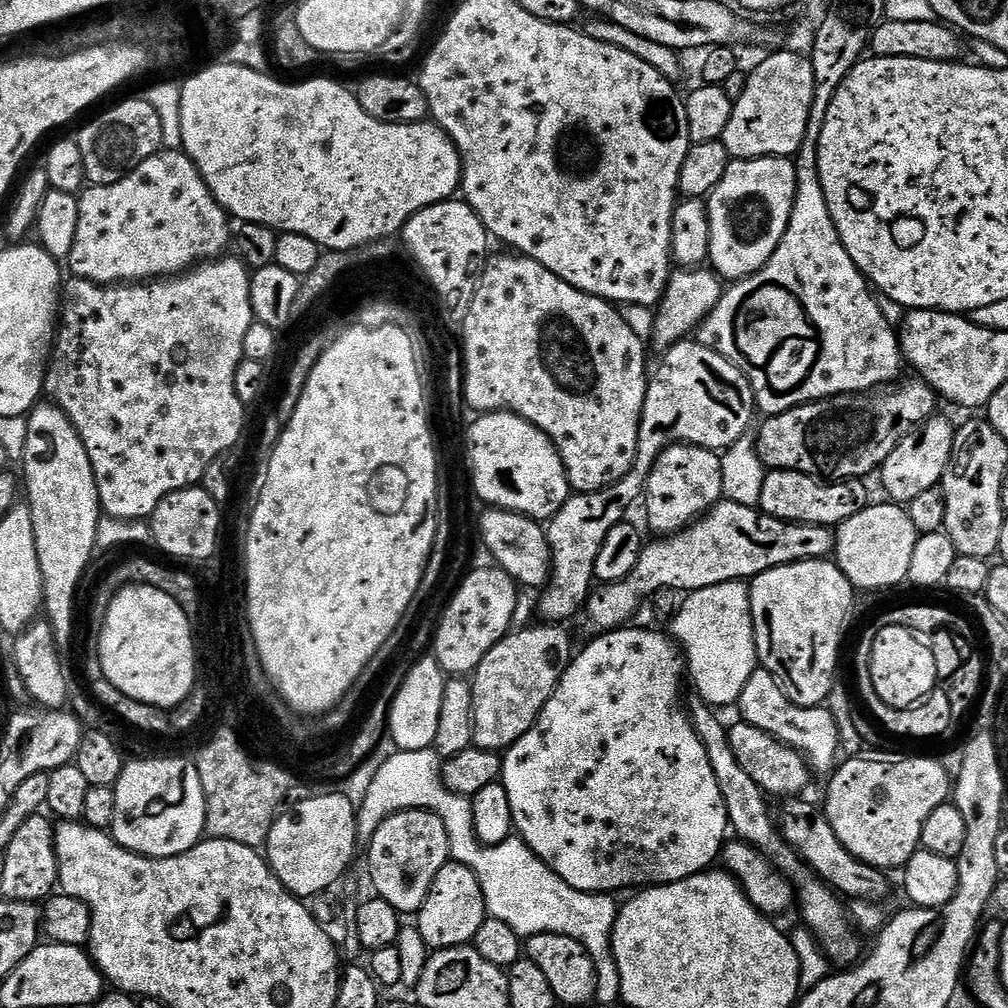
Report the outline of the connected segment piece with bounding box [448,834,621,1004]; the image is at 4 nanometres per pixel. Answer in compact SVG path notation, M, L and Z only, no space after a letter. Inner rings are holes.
M449 835L448 850L455 863L474 870L478 886L482 886L488 916L506 922L521 934L553 932L576 939L589 952L597 972L595 999L604 1004L617 1003L621 999L619 972L612 956L617 897L603 892L574 890L574 886L558 878L558 874L546 867L519 838L501 844L481 844L476 835L467 835Z

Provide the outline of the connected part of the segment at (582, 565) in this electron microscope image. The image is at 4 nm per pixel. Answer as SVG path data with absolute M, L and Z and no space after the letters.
M631 475L624 476L618 482L593 492L578 492L569 495L568 500L558 510L558 514L547 521L548 545L552 555L552 575L548 577L540 596L541 621L563 625L576 611L583 609L588 597L594 591L594 577L598 550L614 526L625 519L628 507L639 501L644 495L643 483L632 484Z

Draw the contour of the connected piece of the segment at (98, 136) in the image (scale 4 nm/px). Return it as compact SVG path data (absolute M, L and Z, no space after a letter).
M147 98L124 100L109 112L102 113L97 120L90 121L78 135L78 143L87 183L92 186L113 184L126 179L146 162L146 158L164 148L162 121Z

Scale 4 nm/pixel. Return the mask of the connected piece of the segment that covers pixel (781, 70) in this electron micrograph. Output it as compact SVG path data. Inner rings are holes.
M787 50L773 51L764 57L765 60L749 74L740 97L735 97L730 123L727 124L722 137L732 160L766 159L774 156L792 158L796 156L806 138L807 120L810 118L815 94L814 70L809 57Z

